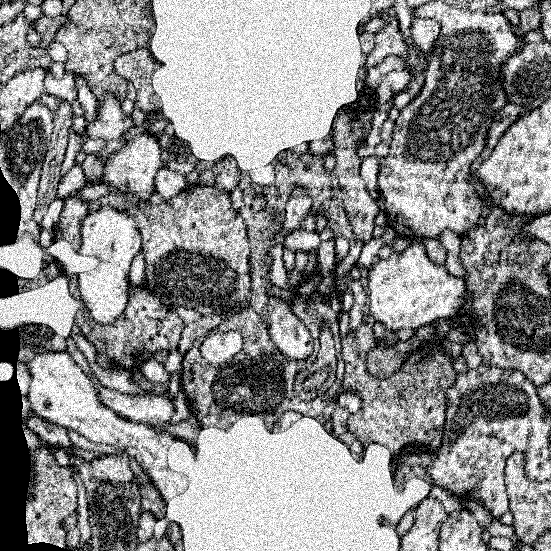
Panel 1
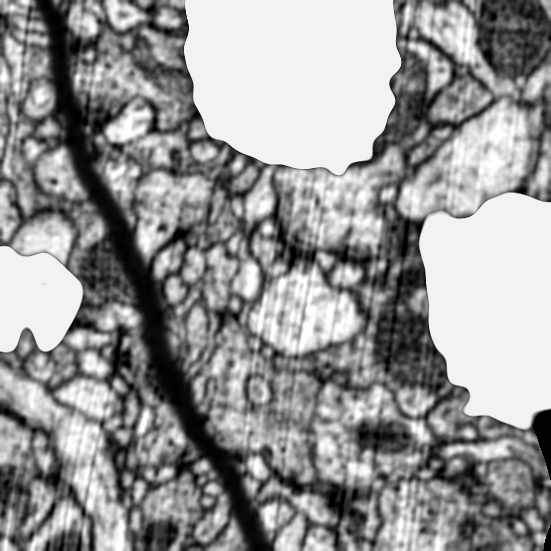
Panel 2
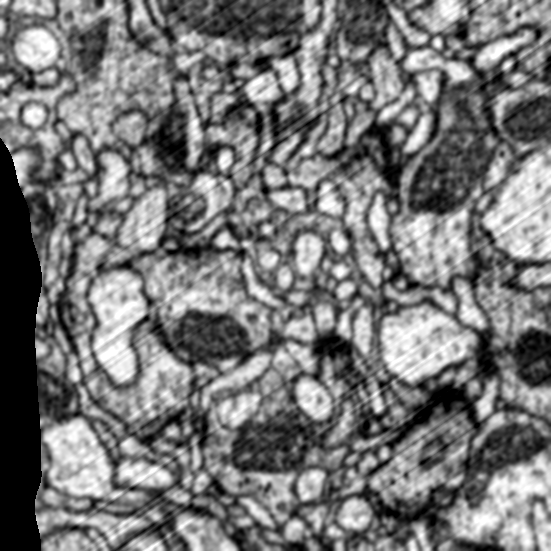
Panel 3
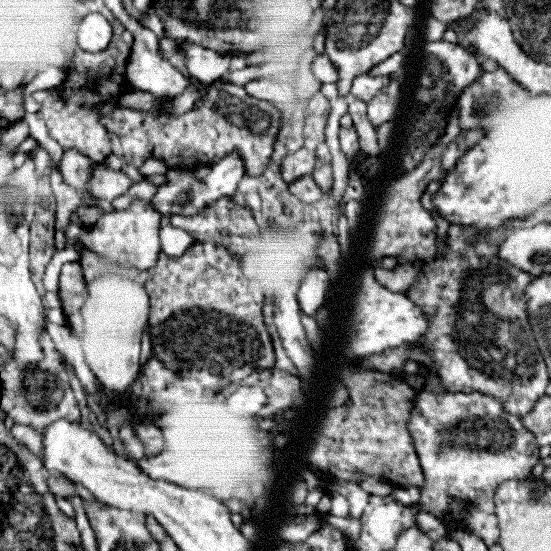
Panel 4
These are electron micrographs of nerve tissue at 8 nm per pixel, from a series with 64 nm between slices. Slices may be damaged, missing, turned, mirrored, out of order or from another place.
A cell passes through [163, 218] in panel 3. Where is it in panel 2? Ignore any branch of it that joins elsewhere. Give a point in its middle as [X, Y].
[67, 172]

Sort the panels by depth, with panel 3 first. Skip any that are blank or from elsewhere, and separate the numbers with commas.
3, 1, 4, 2

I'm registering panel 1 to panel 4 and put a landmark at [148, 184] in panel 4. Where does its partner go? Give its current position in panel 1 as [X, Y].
[154, 128]

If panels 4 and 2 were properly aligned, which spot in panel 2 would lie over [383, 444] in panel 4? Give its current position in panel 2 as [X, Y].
[285, 440]

